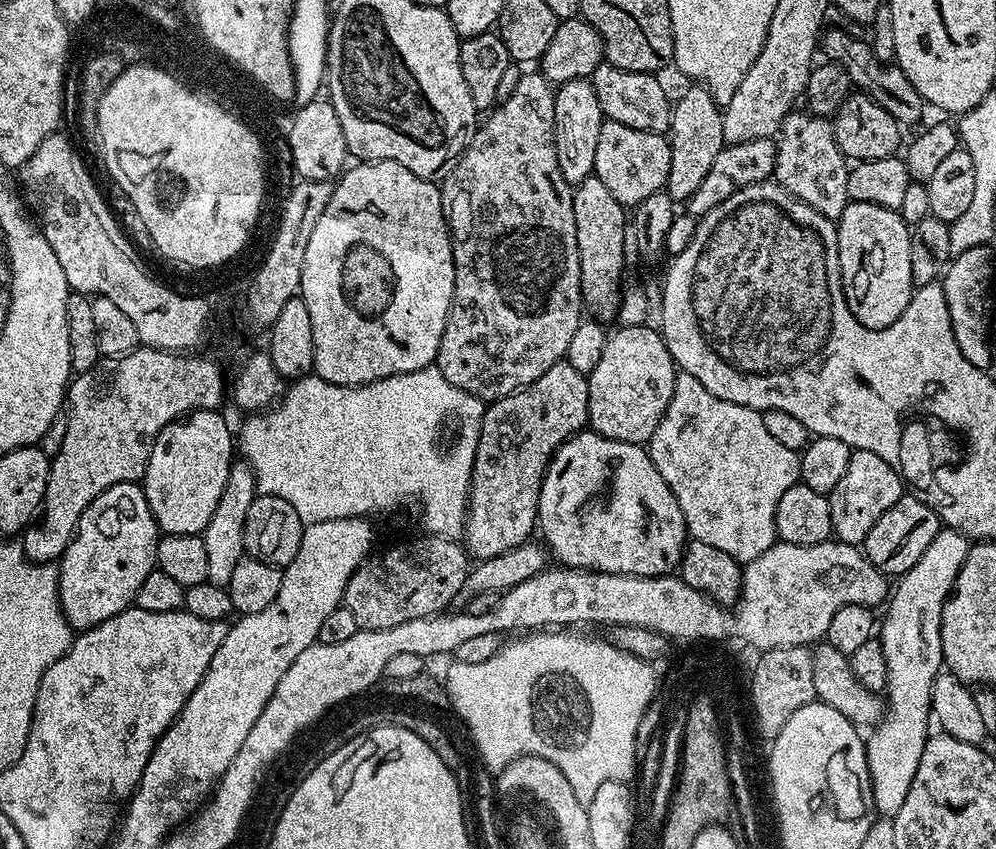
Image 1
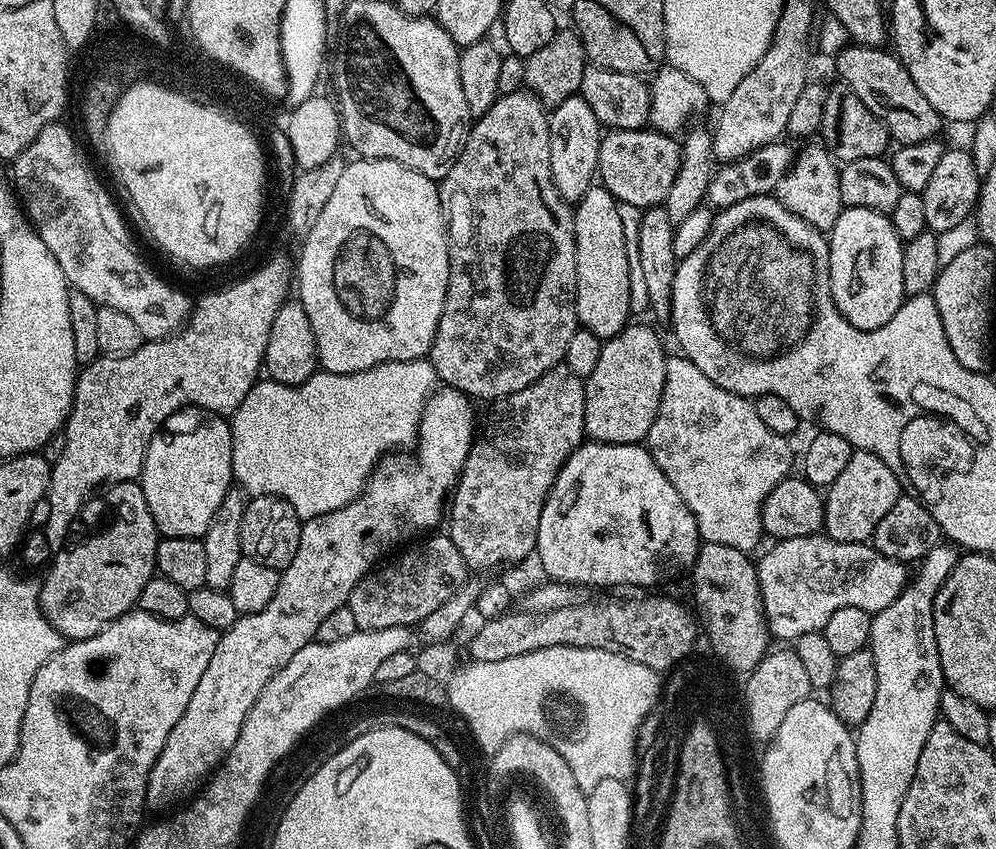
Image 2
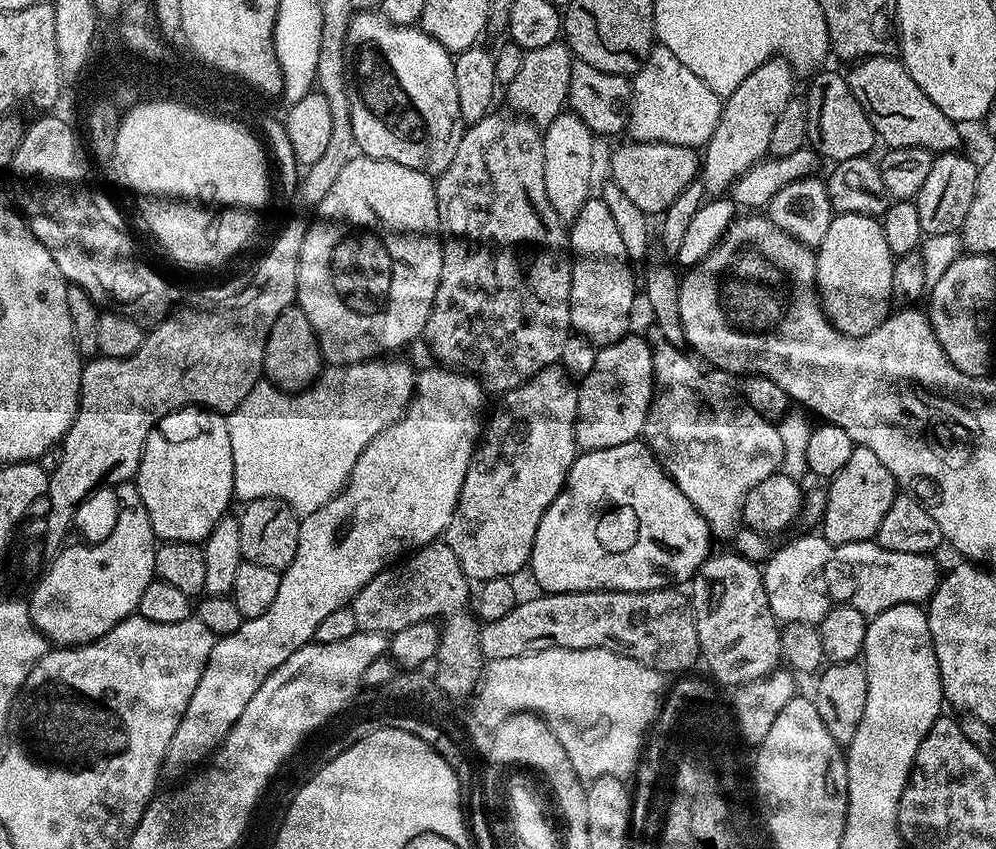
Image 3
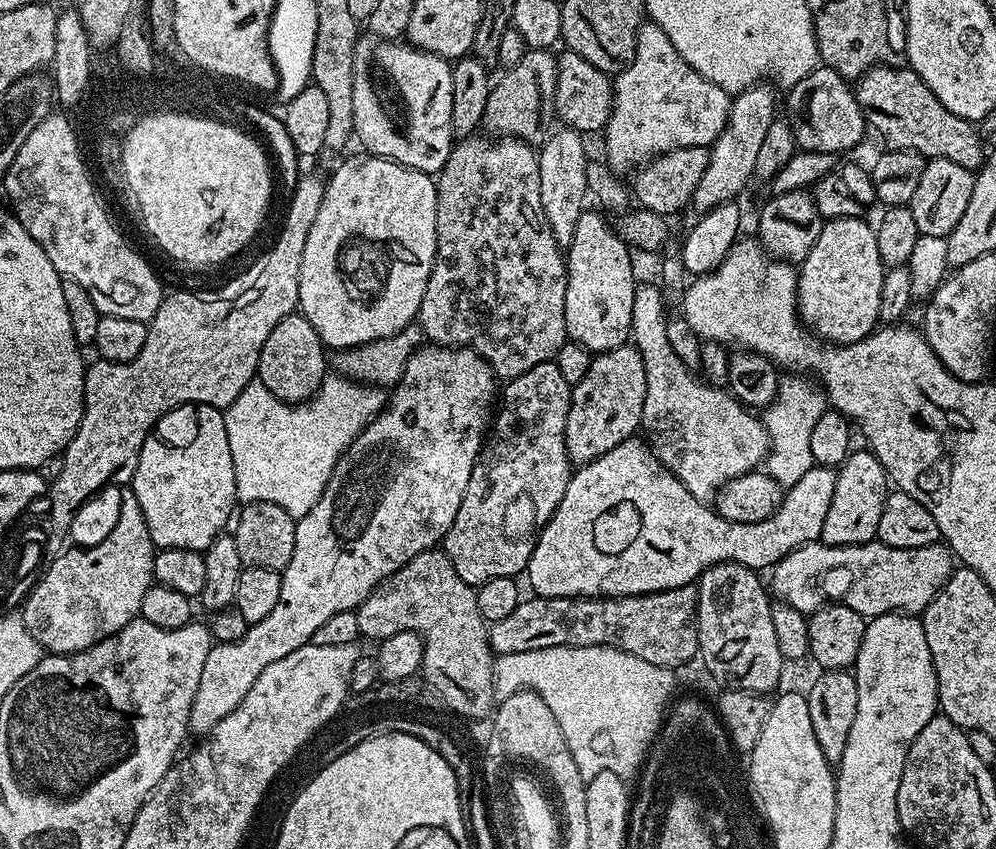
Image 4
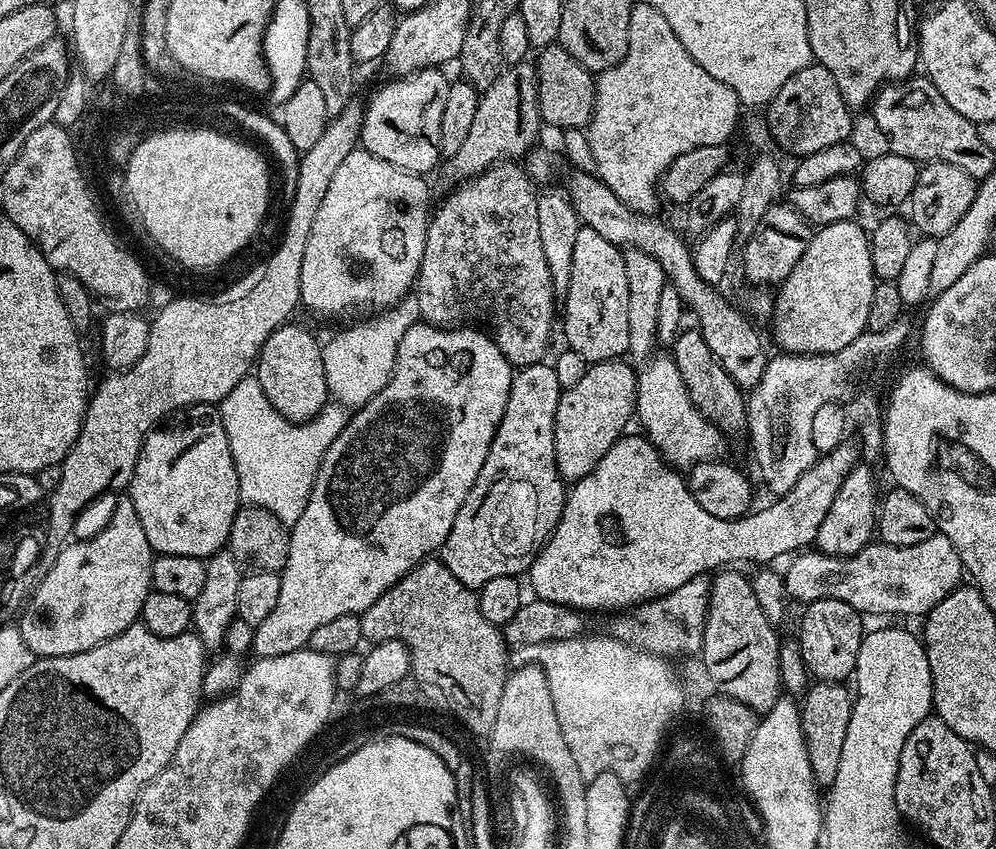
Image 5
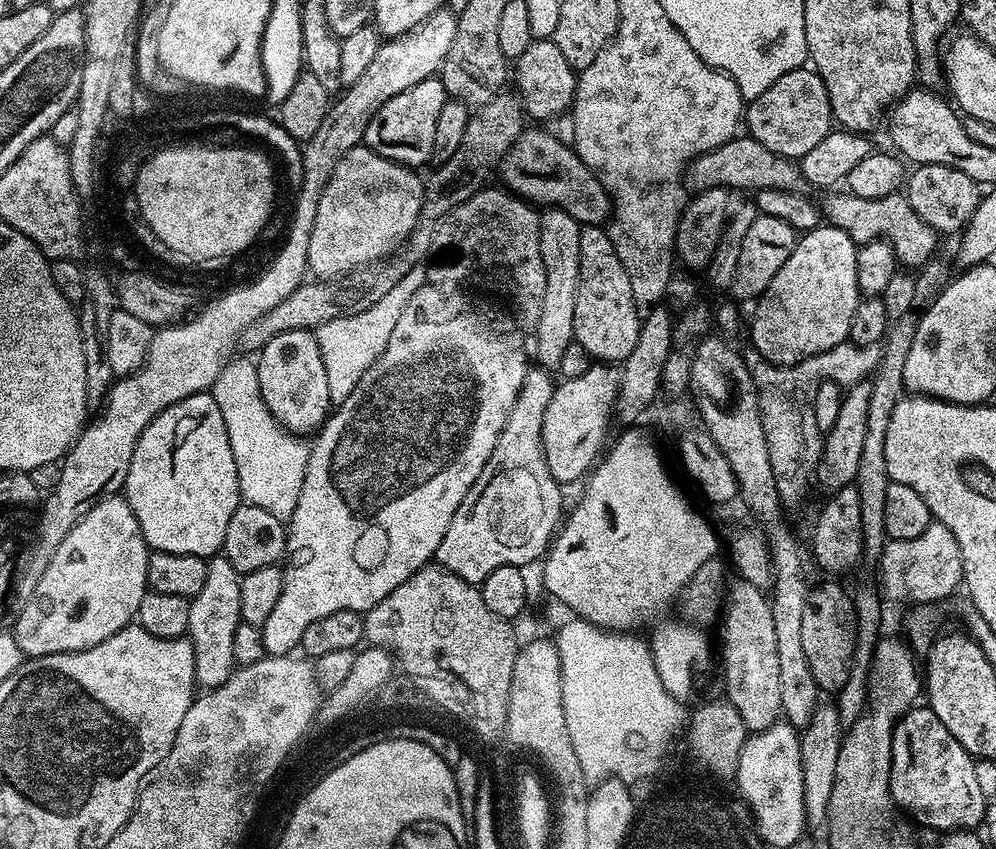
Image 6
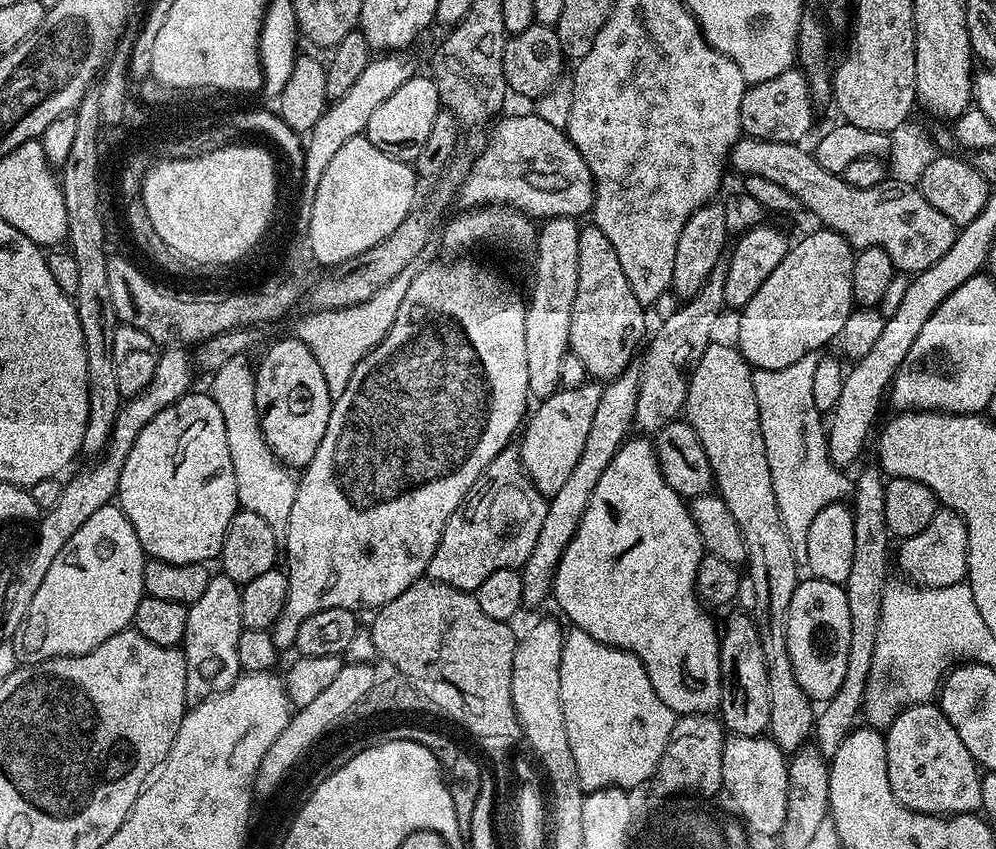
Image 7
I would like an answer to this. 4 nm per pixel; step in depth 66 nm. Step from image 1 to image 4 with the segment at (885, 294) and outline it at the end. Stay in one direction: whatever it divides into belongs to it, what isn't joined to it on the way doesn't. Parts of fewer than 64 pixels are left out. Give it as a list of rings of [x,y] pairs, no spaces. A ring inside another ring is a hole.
[[[858,216],[827,221],[798,268],[799,319],[809,332],[832,346],[865,340],[880,320],[886,265],[878,250],[876,229],[866,221]]]

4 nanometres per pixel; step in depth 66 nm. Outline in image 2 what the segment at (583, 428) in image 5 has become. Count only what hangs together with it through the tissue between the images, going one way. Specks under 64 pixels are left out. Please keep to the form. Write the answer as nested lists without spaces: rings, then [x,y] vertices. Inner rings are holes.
[[[629,323],[617,336],[604,341],[594,374],[584,380],[584,431],[589,441],[598,444],[640,444],[647,441],[650,426],[662,402],[666,382],[666,351],[660,336],[644,324]]]

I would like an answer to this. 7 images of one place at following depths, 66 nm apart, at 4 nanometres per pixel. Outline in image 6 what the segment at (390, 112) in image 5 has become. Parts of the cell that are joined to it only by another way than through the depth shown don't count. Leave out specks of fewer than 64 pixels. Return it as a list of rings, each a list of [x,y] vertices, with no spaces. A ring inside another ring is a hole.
[[[439,78],[423,80],[410,86],[410,90],[402,90],[402,94],[394,94],[394,98],[390,98],[390,102],[382,105],[370,118],[363,143],[371,152],[377,152],[382,158],[396,164],[427,165],[434,150],[434,129],[438,123],[438,113],[445,99],[444,81]]]

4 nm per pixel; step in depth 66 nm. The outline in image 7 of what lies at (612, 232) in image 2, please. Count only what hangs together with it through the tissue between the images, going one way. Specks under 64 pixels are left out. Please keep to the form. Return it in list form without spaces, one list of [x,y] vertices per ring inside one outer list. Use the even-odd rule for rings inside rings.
[[[585,223],[578,234],[578,294],[574,294],[574,314],[570,314],[568,347],[571,352],[578,354],[578,359],[582,366],[586,366],[593,381],[609,382],[633,363],[632,355],[635,354],[636,347],[638,352],[645,339],[643,312],[646,312],[645,305],[634,298],[634,290],[630,290],[630,282],[626,282],[626,274],[622,274],[618,253],[614,251],[614,246],[610,246],[610,238],[606,238],[606,234],[598,230],[596,223]]]

